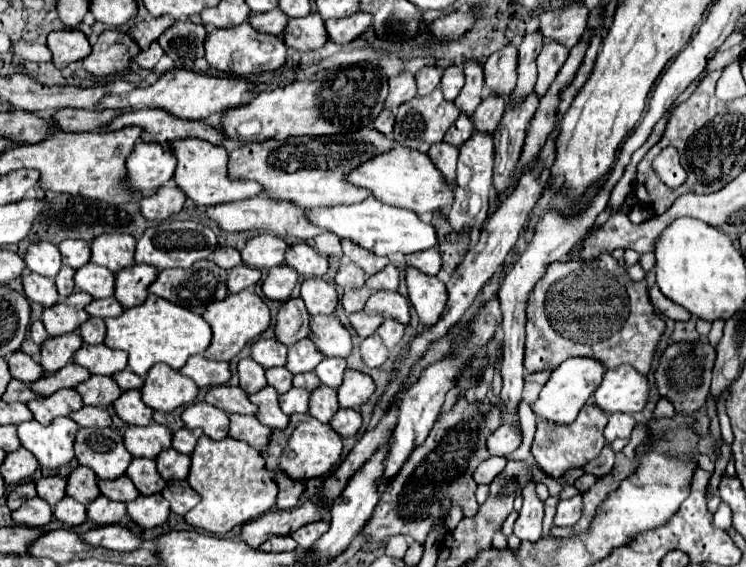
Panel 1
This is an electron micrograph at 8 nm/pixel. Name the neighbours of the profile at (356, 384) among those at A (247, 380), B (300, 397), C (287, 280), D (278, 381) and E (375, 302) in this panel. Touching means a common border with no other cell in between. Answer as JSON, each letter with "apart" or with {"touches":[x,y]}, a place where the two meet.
{"A":"apart","B":"apart","C":"apart","D":"apart","E":"apart"}

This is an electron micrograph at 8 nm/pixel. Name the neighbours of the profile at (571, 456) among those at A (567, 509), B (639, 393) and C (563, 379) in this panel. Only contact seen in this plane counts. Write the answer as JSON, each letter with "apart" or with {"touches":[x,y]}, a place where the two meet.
{"A":"apart","B":{"touches":[598,407]},"C":{"touches":[565,425]}}

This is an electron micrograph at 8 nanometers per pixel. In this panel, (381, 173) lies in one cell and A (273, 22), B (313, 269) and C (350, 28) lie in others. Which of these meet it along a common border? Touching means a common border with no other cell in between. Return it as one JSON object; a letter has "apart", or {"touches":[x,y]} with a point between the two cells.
{"A":"apart","B":"apart","C":"apart"}

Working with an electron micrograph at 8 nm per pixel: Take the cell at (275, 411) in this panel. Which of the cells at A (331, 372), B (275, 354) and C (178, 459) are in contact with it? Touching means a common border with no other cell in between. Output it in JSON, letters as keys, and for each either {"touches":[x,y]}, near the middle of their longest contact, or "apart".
{"A":"apart","B":"apart","C":"apart"}

